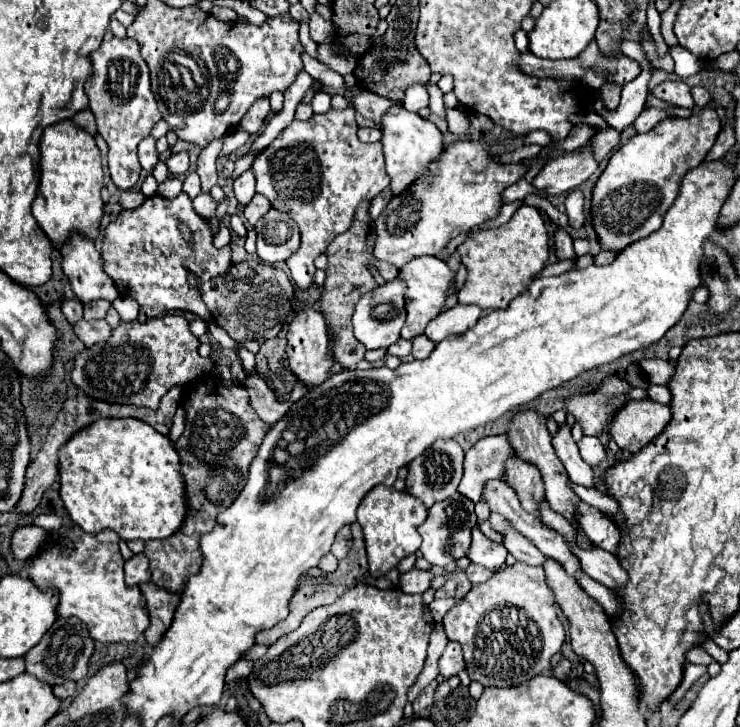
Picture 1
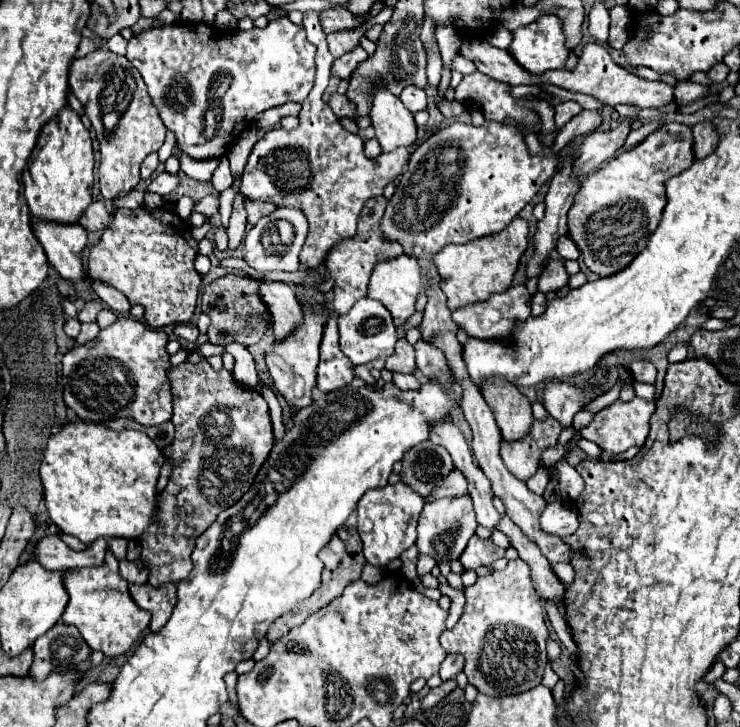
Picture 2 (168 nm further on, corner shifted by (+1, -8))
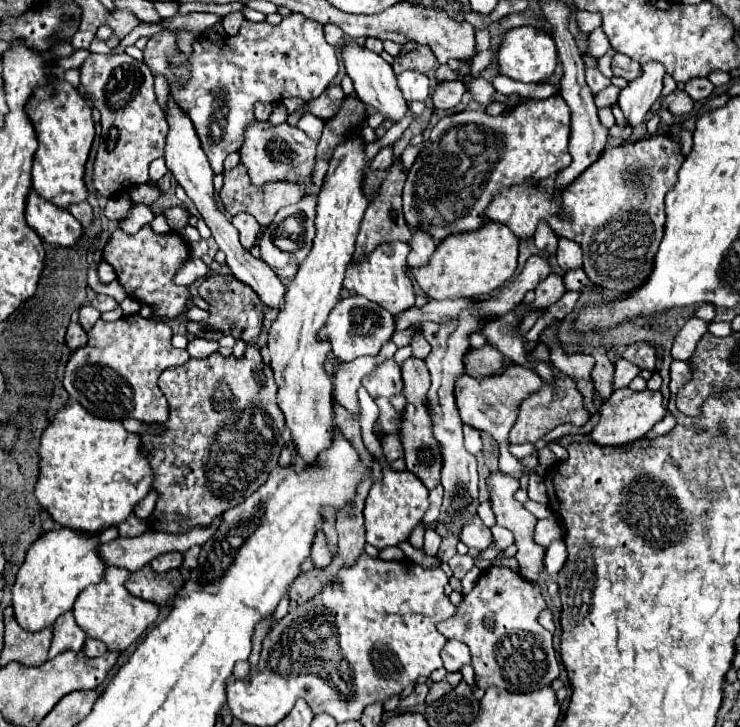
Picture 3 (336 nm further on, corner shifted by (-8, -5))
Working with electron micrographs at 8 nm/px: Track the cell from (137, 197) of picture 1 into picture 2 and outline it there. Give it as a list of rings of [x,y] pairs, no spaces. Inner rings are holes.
[[[96,200],[96,202],[92,202],[90,208],[82,214],[82,218],[80,218],[78,224],[82,224],[82,226],[84,226],[86,230],[90,230],[90,232],[96,232],[96,230],[104,230],[110,222],[112,222],[112,214],[108,212],[106,204],[104,204],[102,200]]]

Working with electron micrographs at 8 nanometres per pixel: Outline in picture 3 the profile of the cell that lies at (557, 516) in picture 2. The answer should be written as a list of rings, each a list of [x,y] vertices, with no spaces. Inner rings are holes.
[[[551,515],[551,517],[547,517],[547,519],[537,521],[535,531],[533,531],[533,537],[535,537],[537,545],[547,547],[553,539],[563,539],[563,533],[565,533],[565,529],[563,529],[559,517]]]

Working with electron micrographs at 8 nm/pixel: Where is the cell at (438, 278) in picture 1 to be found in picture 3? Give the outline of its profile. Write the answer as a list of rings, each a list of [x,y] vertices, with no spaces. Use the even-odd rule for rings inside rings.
[[[391,241],[387,245],[379,245],[379,249],[373,249],[373,253],[367,255],[367,259],[363,261],[357,261],[357,263],[351,261],[345,273],[345,283],[343,283],[345,289],[349,289],[355,295],[367,297],[369,301],[387,309],[391,315],[397,315],[409,309],[415,303],[415,293],[413,293],[411,277],[407,273],[407,253],[409,253],[407,247],[409,245],[405,243]]]

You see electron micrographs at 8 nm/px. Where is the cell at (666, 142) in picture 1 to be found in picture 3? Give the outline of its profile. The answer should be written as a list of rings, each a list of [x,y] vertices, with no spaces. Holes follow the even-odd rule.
[[[667,135],[645,137],[635,143],[611,147],[605,149],[601,157],[593,165],[589,165],[579,179],[575,179],[575,183],[567,185],[567,189],[559,193],[543,189],[541,185],[535,185],[535,181],[525,181],[523,185],[503,189],[503,193],[499,193],[499,197],[491,201],[491,205],[487,205],[487,219],[505,223],[519,237],[519,241],[533,237],[539,221],[547,221],[547,225],[559,239],[571,239],[581,245],[583,271],[587,273],[591,283],[613,293],[627,295],[631,293],[629,289],[637,289],[651,275],[651,265],[655,261],[655,253],[663,239],[665,229],[663,199],[665,193],[673,189],[677,181],[677,171],[683,161],[685,159],[679,151],[679,145]]]

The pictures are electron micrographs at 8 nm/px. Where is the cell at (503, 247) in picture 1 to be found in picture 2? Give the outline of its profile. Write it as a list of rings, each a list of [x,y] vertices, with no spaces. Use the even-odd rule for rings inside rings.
[[[514,218],[502,232],[478,238],[460,246],[446,246],[434,256],[434,264],[442,278],[442,292],[448,296],[448,308],[456,310],[468,304],[488,300],[492,294],[504,292],[512,286],[520,258],[528,248],[528,220]]]

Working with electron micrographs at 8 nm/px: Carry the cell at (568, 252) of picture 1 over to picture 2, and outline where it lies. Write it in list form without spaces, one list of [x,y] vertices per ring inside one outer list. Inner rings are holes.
[[[556,258],[552,262],[548,262],[548,266],[544,268],[540,280],[538,280],[538,290],[540,292],[552,292],[552,290],[560,290],[562,286],[568,284],[568,272],[564,268],[564,260]]]

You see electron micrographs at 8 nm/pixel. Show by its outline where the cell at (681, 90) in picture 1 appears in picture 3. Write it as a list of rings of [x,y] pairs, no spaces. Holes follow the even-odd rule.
[[[699,77],[699,79],[691,79],[685,83],[685,93],[693,99],[693,101],[705,101],[711,97],[713,93],[713,83],[707,77]]]

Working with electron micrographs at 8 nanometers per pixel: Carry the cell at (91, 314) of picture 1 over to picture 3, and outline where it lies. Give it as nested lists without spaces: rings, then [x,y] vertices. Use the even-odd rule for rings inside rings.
[[[97,295],[91,301],[91,305],[103,313],[103,311],[113,311],[117,307],[117,301],[113,297],[109,297],[109,295]]]

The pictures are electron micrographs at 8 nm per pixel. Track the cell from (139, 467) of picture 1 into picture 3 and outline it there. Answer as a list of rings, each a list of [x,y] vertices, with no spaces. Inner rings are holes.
[[[69,403],[59,413],[55,413],[55,421],[47,425],[39,445],[39,479],[35,483],[35,497],[39,505],[63,527],[85,533],[99,533],[111,525],[119,525],[125,521],[133,507],[149,493],[153,481],[151,467],[147,457],[141,453],[141,439],[135,433],[123,429],[119,421],[99,419],[87,413],[79,403]]]

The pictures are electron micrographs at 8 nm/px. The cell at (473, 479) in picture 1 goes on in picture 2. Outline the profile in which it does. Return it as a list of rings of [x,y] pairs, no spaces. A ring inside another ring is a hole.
[[[454,468],[450,472],[450,476],[446,476],[446,480],[442,482],[442,486],[438,486],[430,498],[436,500],[436,498],[442,498],[442,496],[468,496],[468,480],[464,476],[464,472],[460,472],[458,468]]]

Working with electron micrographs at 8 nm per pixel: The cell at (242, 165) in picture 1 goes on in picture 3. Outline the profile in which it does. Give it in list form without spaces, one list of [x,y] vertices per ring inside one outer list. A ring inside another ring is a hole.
[[[171,207],[171,209],[165,209],[163,215],[167,217],[167,223],[171,225],[173,231],[181,231],[183,227],[187,227],[187,219],[189,219],[189,211],[185,211],[183,207]]]

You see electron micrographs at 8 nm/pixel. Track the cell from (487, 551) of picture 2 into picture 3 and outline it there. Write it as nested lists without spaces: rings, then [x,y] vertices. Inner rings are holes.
[[[473,517],[471,521],[467,521],[467,525],[463,525],[459,537],[467,547],[473,547],[479,551],[485,551],[493,541],[491,531],[483,525],[483,521],[479,517]]]

